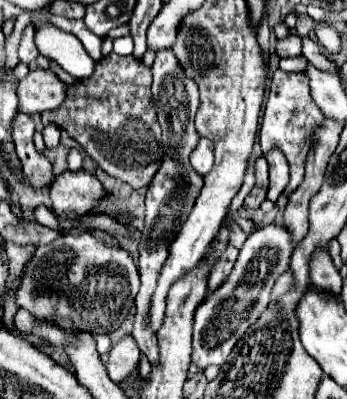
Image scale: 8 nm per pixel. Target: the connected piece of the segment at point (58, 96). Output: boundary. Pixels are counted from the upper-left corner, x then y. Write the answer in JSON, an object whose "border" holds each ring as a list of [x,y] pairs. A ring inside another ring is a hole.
{"border":[[[30,70],[16,88],[20,100],[20,112],[42,114],[46,110],[58,108],[66,98],[66,84],[52,70]]]}

